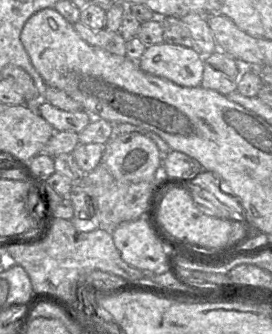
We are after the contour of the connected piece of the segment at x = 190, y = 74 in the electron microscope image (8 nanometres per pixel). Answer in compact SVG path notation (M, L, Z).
M162 42L147 46L137 65L143 72L170 80L176 85L199 87L204 56L196 48Z

